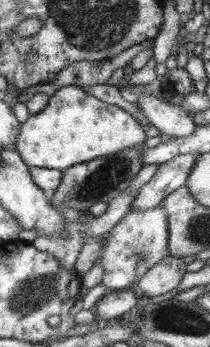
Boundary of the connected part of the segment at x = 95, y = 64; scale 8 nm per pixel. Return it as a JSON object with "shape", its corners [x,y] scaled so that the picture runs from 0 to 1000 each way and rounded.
{"shape":[[[738,112],[681,115],[671,127],[643,127],[643,133],[605,138],[605,144],[576,150],[576,167],[557,159],[548,167],[510,176],[376,173],[348,179],[319,190],[319,196],[281,207],[252,239],[143,248],[114,268],[81,277],[81,285],[119,297],[148,277],[195,265],[243,277],[262,271],[271,259],[319,245],[357,245],[362,251],[395,254],[400,248],[500,242],[519,225],[529,225],[538,205],[619,182],[624,167],[633,167],[652,150],[671,150],[681,138],[729,135],[733,115]]]}

